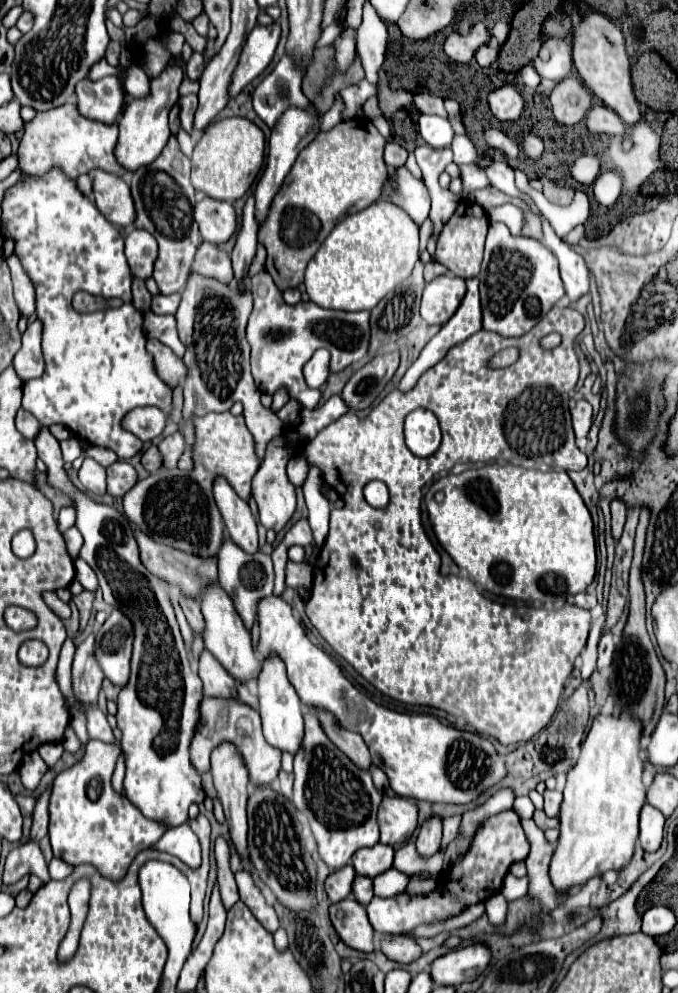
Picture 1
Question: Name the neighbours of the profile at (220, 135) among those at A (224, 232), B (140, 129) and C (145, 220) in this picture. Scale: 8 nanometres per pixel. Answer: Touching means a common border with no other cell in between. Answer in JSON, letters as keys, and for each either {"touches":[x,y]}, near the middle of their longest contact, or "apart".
{"A":{"touches":[216,198]},"B":"apart","C":{"touches":[190,177]}}

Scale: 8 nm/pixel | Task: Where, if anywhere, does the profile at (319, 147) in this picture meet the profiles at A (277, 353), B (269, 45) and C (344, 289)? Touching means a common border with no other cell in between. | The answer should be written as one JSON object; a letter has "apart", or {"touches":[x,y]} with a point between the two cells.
{"A":{"touches":[273,281]},"B":"apart","C":{"touches":[330,232]}}

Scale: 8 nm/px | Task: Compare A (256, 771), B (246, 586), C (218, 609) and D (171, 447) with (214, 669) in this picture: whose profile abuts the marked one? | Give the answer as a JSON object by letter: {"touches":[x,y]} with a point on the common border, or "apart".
{"A":{"touches":[219,699]},"B":"apart","C":{"touches":[220,664]},"D":"apart"}

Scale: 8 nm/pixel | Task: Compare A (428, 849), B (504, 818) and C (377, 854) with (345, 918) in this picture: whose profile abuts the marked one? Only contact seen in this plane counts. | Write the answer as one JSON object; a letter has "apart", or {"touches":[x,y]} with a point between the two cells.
{"A":"apart","B":{"touches":[369,922]},"C":"apart"}

